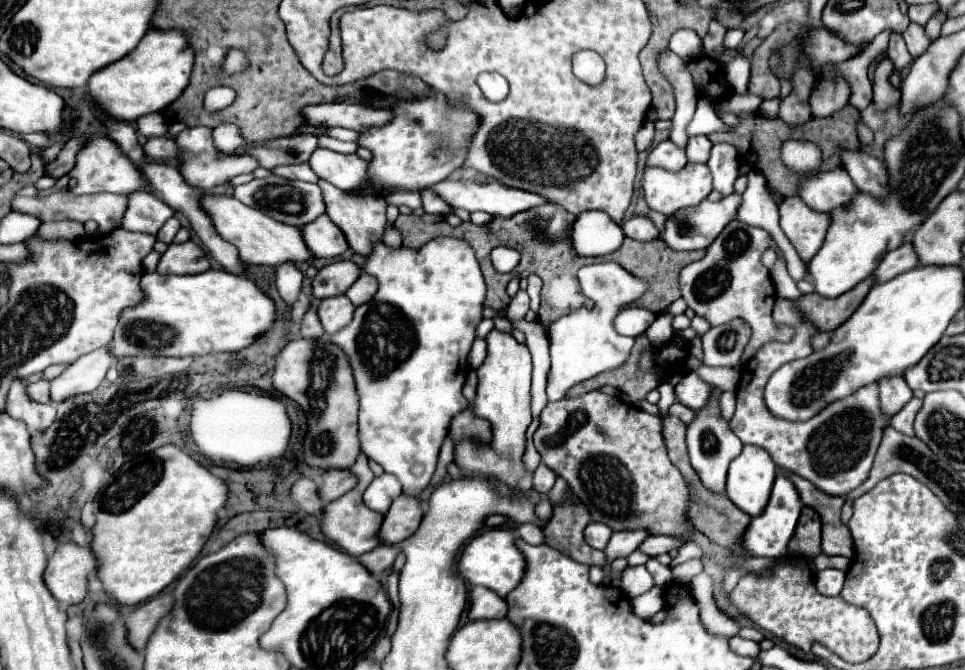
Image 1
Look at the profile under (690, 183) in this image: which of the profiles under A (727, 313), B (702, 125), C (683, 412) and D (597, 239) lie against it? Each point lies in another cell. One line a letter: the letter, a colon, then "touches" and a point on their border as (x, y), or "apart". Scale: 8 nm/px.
A: apart
B: apart
C: apart
D: apart

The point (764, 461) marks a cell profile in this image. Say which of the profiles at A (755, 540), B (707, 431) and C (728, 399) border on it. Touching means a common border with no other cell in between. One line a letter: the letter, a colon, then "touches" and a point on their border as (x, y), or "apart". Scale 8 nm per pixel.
A: touches (769, 496)
B: touches (728, 467)
C: apart

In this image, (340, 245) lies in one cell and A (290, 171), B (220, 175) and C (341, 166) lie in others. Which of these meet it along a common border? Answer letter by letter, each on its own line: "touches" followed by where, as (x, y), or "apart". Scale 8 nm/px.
A: apart
B: apart
C: apart

